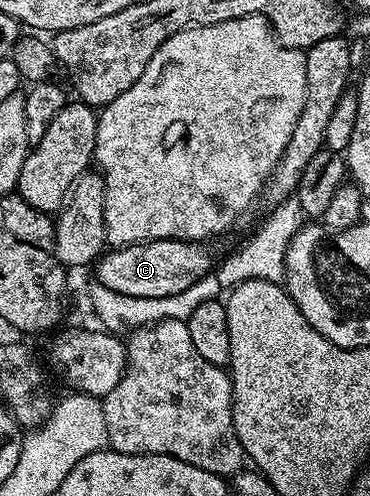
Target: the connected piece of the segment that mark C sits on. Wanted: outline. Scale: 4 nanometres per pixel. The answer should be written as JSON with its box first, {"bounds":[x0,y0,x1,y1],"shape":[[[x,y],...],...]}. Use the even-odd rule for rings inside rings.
{"bounds":[94,238,213,296],"shape":[[[175,238],[111,248],[94,263],[94,281],[113,292],[121,292],[121,296],[175,296],[177,292],[185,292],[185,288],[195,286],[197,280],[212,273],[213,262],[211,264],[211,254],[207,248],[201,242],[178,242]]]}

